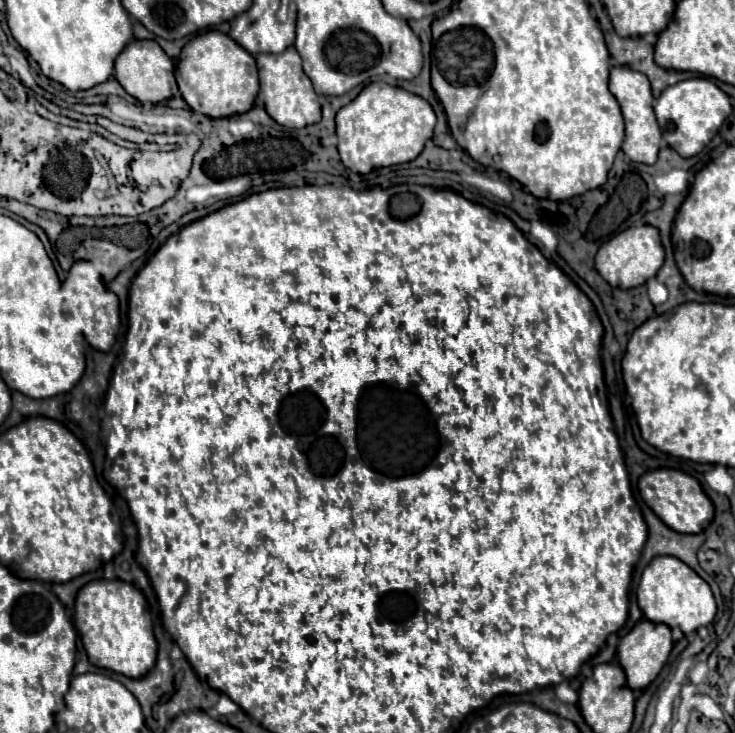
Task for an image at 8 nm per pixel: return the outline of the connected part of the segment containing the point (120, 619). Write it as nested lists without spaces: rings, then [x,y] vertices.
[[[100,579],[82,586],[74,606],[74,628],[78,630],[94,666],[108,668],[130,678],[140,678],[148,674],[156,662],[151,615],[144,594],[134,584]]]

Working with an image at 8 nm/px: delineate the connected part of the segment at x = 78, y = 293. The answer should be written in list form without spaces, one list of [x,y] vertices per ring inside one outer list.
[[[88,260],[76,262],[70,268],[70,272],[62,284],[62,294],[76,308],[76,318],[82,324],[82,334],[84,334],[86,342],[100,352],[108,352],[110,346],[115,342],[120,325],[119,301],[118,296],[106,288],[106,284],[102,282],[100,272],[94,268],[94,264]]]

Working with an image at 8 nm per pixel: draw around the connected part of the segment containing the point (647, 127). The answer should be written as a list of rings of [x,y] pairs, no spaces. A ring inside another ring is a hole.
[[[614,66],[610,70],[610,92],[616,96],[622,116],[626,122],[626,138],[622,144],[624,154],[632,162],[644,162],[644,164],[654,164],[658,158],[660,142],[662,142],[662,132],[656,122],[654,114],[654,96],[648,78],[644,74],[636,74],[636,70],[628,70],[628,66]]]

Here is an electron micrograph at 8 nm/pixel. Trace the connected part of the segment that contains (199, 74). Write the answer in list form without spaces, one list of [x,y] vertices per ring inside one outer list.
[[[210,30],[194,36],[178,56],[176,82],[186,104],[210,118],[224,118],[248,112],[258,94],[258,70],[254,56],[238,46],[230,36]]]

